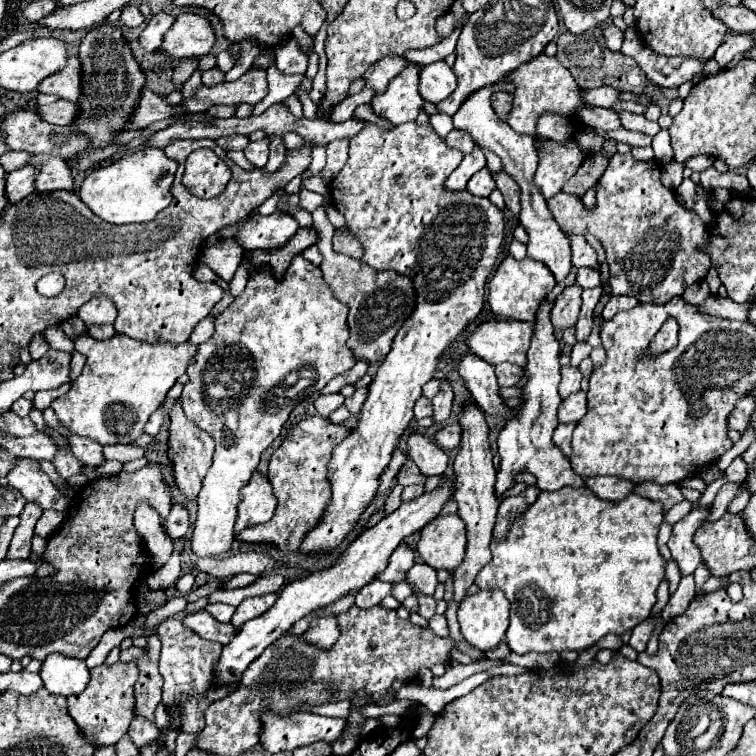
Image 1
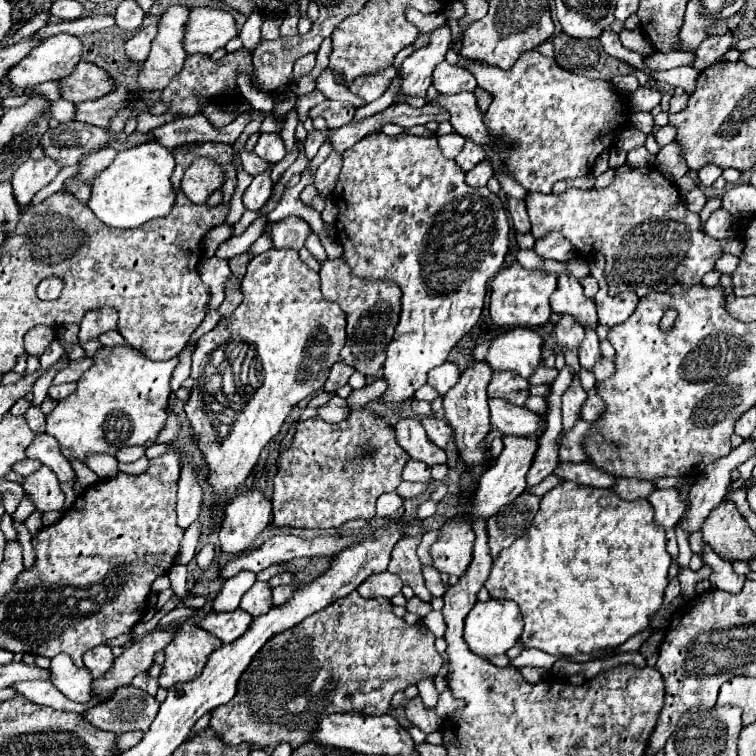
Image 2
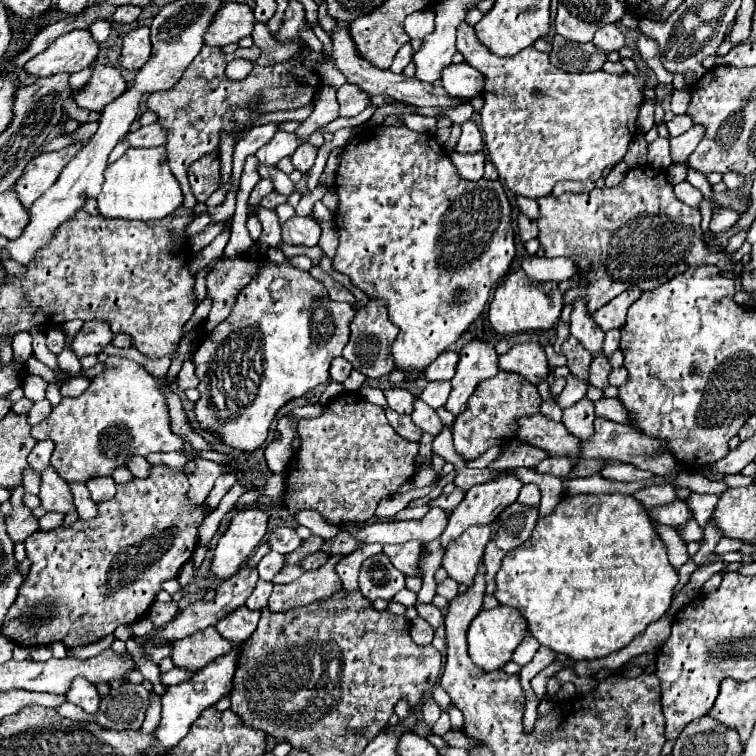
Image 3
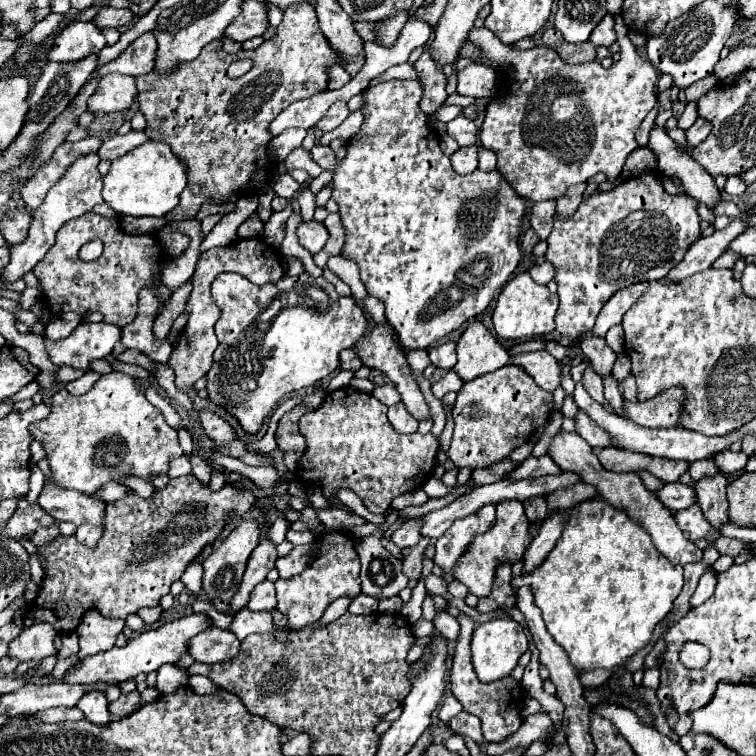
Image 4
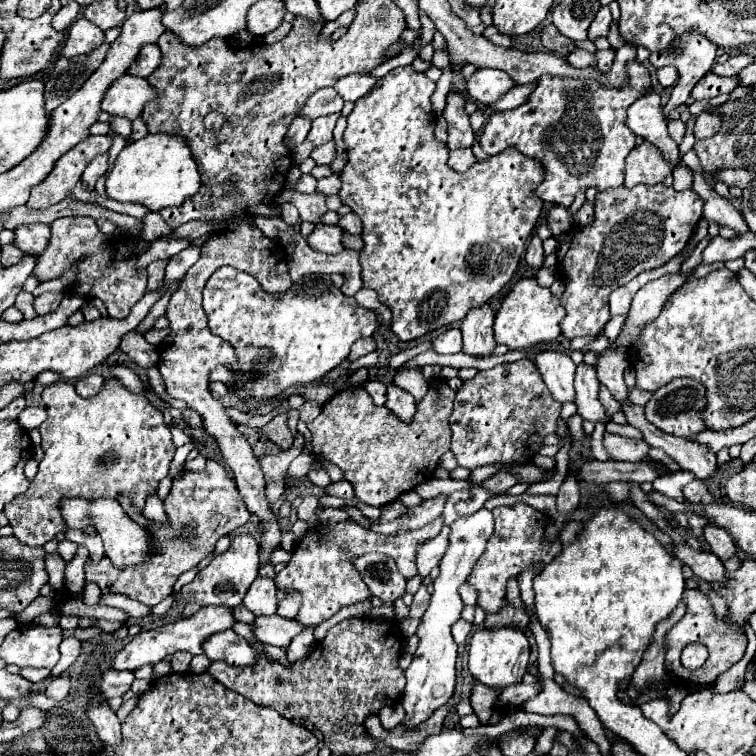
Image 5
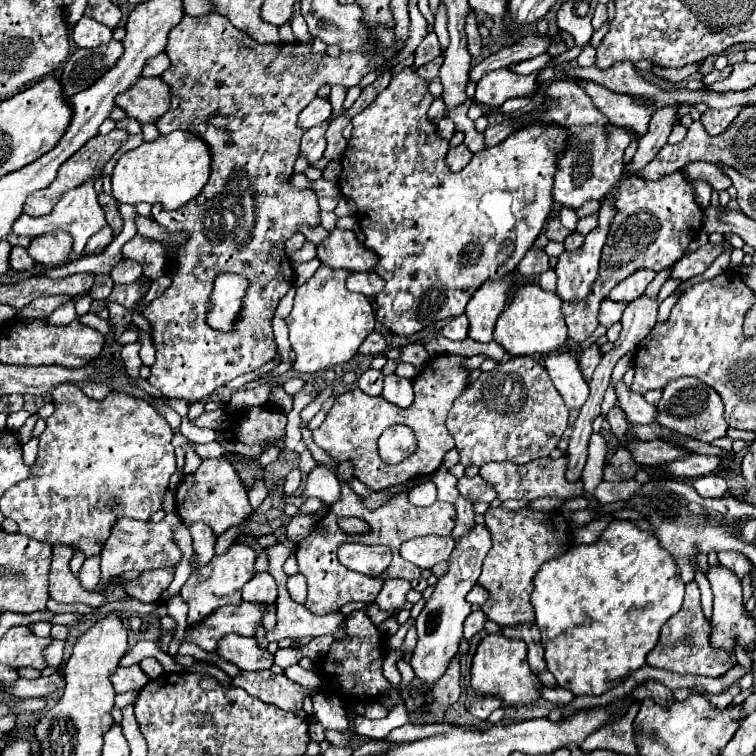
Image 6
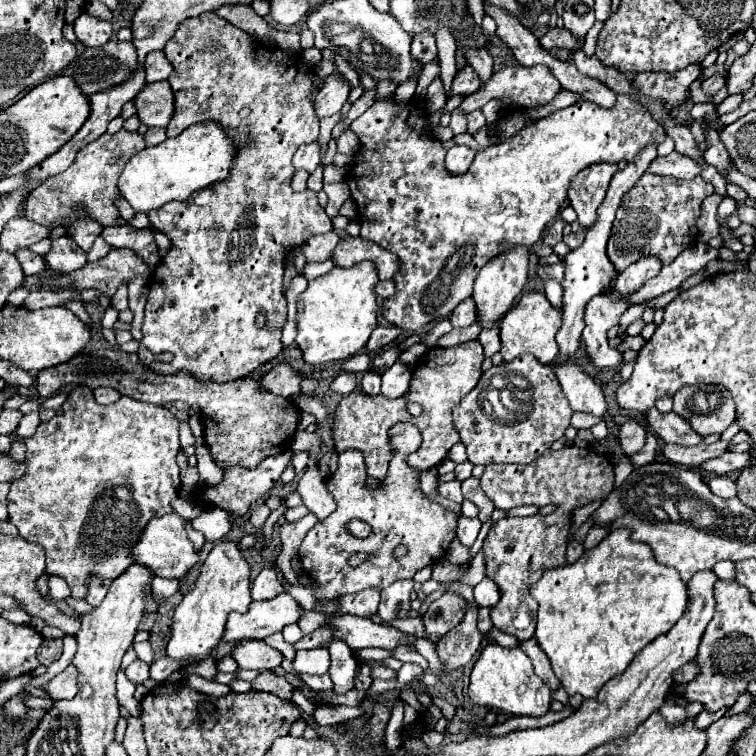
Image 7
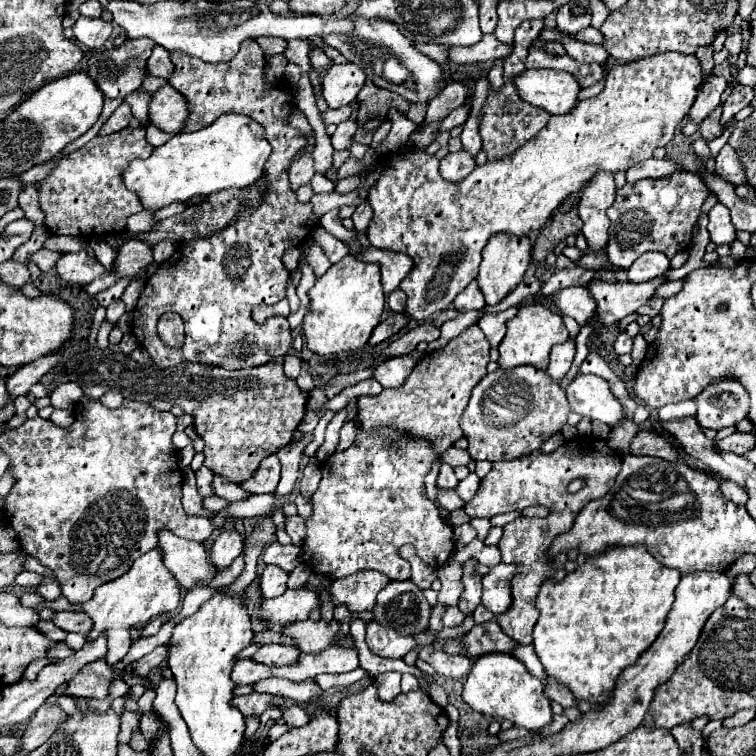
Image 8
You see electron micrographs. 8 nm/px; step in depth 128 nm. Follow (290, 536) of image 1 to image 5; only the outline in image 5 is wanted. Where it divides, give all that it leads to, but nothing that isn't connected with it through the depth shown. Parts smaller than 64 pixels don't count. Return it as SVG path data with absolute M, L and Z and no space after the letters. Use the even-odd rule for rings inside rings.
M436 378L428 384L428 394L418 404L412 424L404 424L402 420L396 420L396 416L392 416L386 406L376 406L362 386L348 386L346 390L340 390L328 402L324 402L320 416L306 424L312 434L312 454L338 466L344 474L344 480L352 484L358 500L366 502L368 506L384 506L434 476L440 456L450 448L450 414L454 410L452 406L454 390L448 388L446 380Z

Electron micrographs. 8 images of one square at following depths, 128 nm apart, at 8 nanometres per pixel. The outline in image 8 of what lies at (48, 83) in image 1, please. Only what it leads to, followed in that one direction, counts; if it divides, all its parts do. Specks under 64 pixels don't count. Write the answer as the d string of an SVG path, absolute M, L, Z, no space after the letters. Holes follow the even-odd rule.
M164 84L158 92L152 94L148 106L150 124L164 132L180 132L184 128L184 120L188 118L188 104L170 84Z

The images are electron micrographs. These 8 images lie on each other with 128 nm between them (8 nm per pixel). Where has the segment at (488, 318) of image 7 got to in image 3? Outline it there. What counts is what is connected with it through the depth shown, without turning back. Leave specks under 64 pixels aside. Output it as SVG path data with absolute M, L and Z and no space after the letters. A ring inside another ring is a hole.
M480 340L464 346L460 354L460 362L456 368L456 376L452 378L452 392L444 404L448 412L460 416L466 410L468 398L476 390L482 380L488 380L498 374L498 354L492 344L484 344Z

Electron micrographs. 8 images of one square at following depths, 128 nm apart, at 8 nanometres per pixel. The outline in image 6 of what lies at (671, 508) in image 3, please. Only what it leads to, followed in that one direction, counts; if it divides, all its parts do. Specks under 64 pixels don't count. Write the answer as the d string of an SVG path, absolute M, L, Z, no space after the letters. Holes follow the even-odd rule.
M732 550L720 552L718 554L718 562L722 566L730 568L738 578L742 578L744 574L750 574L752 572L752 562L744 554L740 554L740 552L732 552Z

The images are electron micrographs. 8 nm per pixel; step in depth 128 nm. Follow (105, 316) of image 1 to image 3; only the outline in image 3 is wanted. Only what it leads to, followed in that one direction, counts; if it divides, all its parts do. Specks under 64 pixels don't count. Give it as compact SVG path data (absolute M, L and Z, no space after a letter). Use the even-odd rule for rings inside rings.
M90 320L84 322L82 330L76 334L74 342L72 342L72 350L76 352L76 356L88 356L88 354L100 354L102 348L106 344L110 344L110 340L114 338L108 322L104 320Z

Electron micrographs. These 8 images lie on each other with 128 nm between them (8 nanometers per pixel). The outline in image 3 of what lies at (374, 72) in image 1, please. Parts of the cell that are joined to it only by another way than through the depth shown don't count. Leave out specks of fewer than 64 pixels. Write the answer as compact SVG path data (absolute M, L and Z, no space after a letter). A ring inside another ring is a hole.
M344 84L338 88L338 102L340 102L340 116L356 116L364 108L370 106L370 94L360 90L356 84Z

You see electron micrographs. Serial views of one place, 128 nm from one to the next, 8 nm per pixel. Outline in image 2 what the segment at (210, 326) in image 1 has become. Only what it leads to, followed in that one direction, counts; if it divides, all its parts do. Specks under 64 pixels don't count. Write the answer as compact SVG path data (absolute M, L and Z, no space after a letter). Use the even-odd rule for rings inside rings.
M188 342L186 348L180 352L180 364L176 366L176 372L172 376L172 382L170 382L170 390L176 392L182 382L190 376L190 356L192 356L192 350L196 348L196 342Z

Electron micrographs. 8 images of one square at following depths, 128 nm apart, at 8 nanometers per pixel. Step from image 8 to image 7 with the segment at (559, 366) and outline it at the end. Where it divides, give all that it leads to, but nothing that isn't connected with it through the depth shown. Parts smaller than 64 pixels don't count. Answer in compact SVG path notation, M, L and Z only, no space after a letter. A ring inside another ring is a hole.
M648 144L626 164L624 170L618 170L614 174L614 178L610 180L606 198L598 208L598 218L596 218L594 226L586 230L586 238L584 238L582 246L576 248L576 250L570 250L562 260L564 262L564 280L562 280L562 290L564 290L562 300L564 300L564 304L562 304L562 328L556 334L556 342L560 344L560 358L562 360L568 360L580 346L580 336L582 336L582 330L584 330L584 310L586 310L588 300L596 294L604 294L608 290L608 286L616 284L618 274L614 272L612 262L606 256L606 242L608 242L608 236L610 236L610 228L612 228L612 222L616 218L616 210L622 202L622 196L640 180L640 176L646 172L646 168L650 166L650 162L656 156L658 156L656 146Z

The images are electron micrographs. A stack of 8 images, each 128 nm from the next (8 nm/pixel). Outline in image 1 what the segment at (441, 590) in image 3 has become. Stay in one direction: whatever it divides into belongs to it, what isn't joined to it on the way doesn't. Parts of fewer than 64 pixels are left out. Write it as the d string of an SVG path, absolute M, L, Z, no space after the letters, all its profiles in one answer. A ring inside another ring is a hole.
M414 564L410 570L408 570L408 584L412 588L412 592L418 592L418 594L426 594L426 596L432 596L434 590L436 590L436 570L430 568L428 564Z

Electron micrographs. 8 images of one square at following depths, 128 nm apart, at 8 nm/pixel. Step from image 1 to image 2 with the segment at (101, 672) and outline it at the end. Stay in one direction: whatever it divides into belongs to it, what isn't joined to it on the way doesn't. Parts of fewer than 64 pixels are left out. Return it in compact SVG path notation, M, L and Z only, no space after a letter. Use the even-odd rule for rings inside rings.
M154 630L134 640L134 644L114 660L112 668L104 676L92 680L92 696L100 698L100 702L106 702L114 696L118 688L130 686L134 676L152 666L154 654L168 644L172 634L174 632L170 630Z

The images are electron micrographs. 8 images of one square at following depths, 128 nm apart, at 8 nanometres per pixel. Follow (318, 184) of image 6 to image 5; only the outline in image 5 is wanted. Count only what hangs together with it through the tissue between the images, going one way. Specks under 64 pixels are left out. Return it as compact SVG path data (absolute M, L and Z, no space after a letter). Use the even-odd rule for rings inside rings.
M304 174L304 176L300 176L300 180L296 184L292 184L292 188L296 192L304 192L304 194L316 192L316 178L312 178L310 174Z

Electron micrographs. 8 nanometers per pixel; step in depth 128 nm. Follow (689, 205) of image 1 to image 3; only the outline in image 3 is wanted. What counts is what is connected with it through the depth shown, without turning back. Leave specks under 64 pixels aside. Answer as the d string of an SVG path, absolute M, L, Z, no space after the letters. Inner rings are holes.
M705 198L700 203L699 211L702 217L701 228L703 232L709 230L709 223L712 218L712 207L713 207L712 203Z

